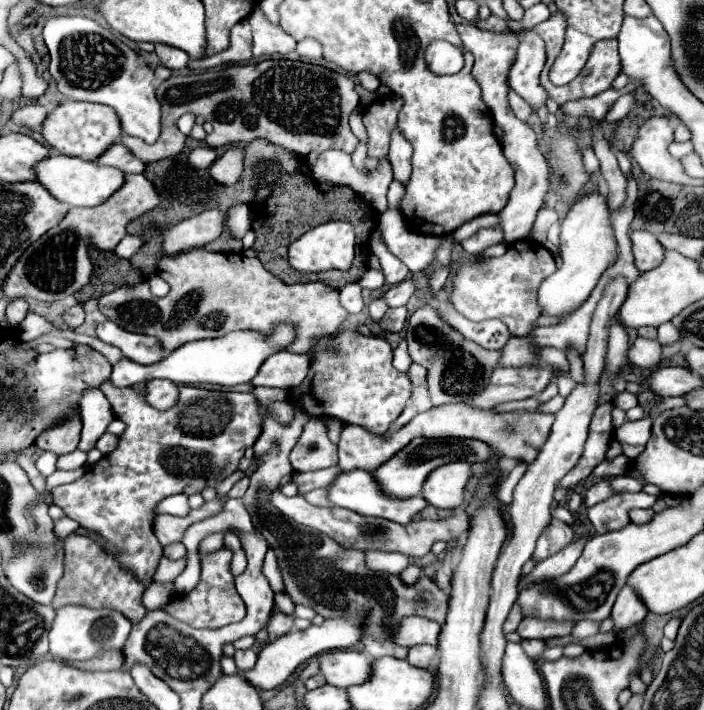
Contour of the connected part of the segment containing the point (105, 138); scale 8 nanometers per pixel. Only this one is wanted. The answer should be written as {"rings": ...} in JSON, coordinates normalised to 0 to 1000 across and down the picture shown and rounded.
{"rings":[[[91,142],[74,159],[65,162],[60,173],[60,190],[88,218],[105,218],[122,227],[134,227],[148,210],[153,210],[159,201],[170,196],[173,182],[168,162],[153,148]]]}

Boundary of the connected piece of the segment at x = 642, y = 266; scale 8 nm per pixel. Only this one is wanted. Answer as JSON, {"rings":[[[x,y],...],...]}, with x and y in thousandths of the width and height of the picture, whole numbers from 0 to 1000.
{"rings":[[[898,325],[898,359],[906,382],[923,382],[943,365],[943,351],[938,348],[932,331],[920,325]]]}

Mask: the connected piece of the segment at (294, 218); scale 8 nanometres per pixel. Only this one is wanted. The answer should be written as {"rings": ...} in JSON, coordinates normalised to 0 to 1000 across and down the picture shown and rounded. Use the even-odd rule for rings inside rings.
{"rings":[[[401,244],[395,261],[384,269],[381,280],[375,283],[375,314],[358,314],[358,323],[364,328],[364,339],[358,351],[364,354],[364,362],[375,376],[401,393],[403,399],[432,399],[432,396],[457,396],[466,399],[474,407],[486,407],[491,399],[506,399],[514,385],[523,376],[500,376],[494,382],[460,382],[460,385],[432,385],[420,382],[409,373],[409,345],[420,339],[426,331],[440,325],[443,320],[463,314],[469,308],[494,308],[506,320],[506,331],[526,331],[531,323],[531,314],[537,314],[537,297],[531,294],[528,286],[514,280],[509,272],[503,272],[497,263],[483,263],[474,261],[466,269],[455,269],[455,263],[435,246],[429,244]],[[483,286],[494,292],[483,292]]]}

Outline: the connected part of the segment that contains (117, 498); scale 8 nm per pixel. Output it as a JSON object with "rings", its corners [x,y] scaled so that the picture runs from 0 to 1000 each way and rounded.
{"rings":[[[151,537],[142,548],[153,559],[162,585],[168,585],[179,596],[179,607],[170,613],[168,630],[156,638],[156,644],[145,644],[134,658],[125,661],[116,675],[74,689],[77,708],[88,714],[97,728],[111,734],[116,745],[139,754],[139,768],[153,782],[159,782],[173,801],[185,804],[202,821],[216,821],[224,793],[233,785],[233,770],[224,759],[216,759],[222,711],[247,694],[261,694],[276,675],[307,675],[310,680],[330,669],[338,661],[347,635],[358,630],[366,618],[372,587],[366,582],[366,568],[358,554],[295,551],[287,545],[256,542],[256,559],[250,573],[230,582],[213,573],[190,545],[165,548]]]}

